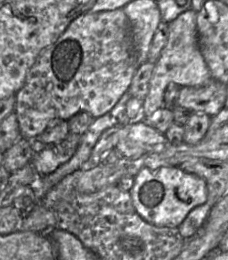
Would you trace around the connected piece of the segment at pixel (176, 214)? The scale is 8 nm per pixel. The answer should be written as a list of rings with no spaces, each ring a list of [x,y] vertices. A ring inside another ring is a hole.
[[[163,166],[156,170],[142,167],[129,192],[136,211],[143,219],[166,227],[179,227],[193,208],[206,203],[208,195],[206,181],[180,166]]]

